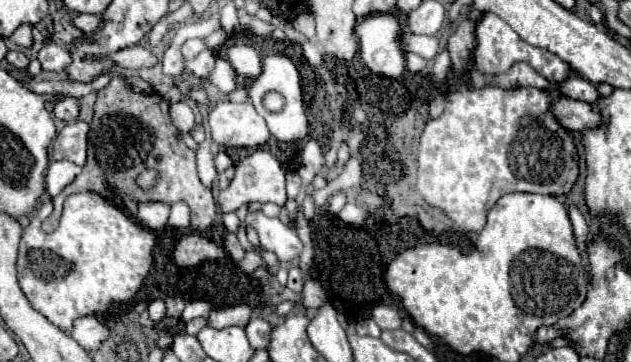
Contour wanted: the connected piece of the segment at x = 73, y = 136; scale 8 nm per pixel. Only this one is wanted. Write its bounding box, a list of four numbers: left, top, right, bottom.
[52,121,88,167]

